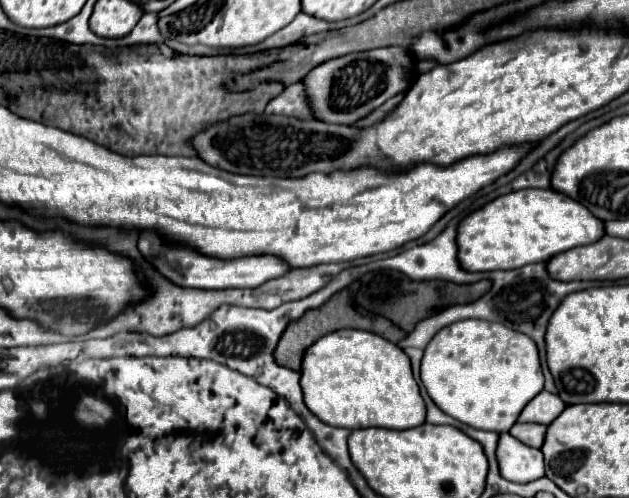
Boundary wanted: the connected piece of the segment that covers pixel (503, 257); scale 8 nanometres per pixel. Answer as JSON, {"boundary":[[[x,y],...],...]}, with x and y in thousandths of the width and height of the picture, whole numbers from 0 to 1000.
{"boundary":[[[822,382],[787,398],[730,450],[730,526],[746,546],[816,542],[959,478],[959,442],[882,382]]]}

